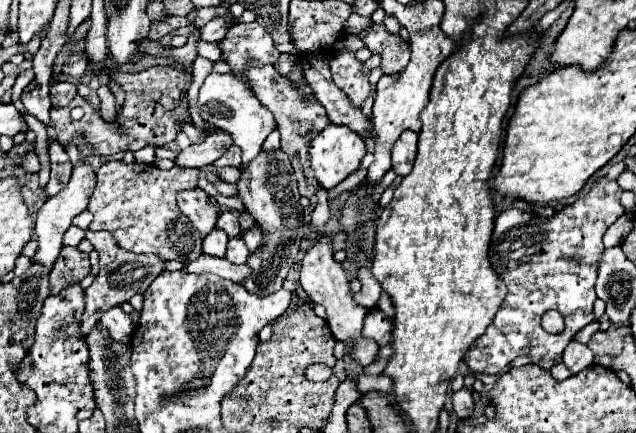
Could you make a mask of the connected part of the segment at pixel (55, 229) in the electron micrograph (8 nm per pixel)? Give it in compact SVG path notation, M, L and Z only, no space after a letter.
M80 154L80 162L74 166L74 172L72 172L72 178L70 182L56 194L52 196L50 200L44 202L44 206L40 208L38 212L38 218L36 218L36 236L38 236L38 252L36 256L32 258L32 262L36 264L42 264L46 268L52 268L52 264L56 262L58 254L60 254L60 248L62 248L62 236L64 232L70 228L72 224L72 218L78 216L80 212L86 210L88 206L88 196L92 196L92 188L96 186L96 172L92 170L92 166L86 162L86 158Z

